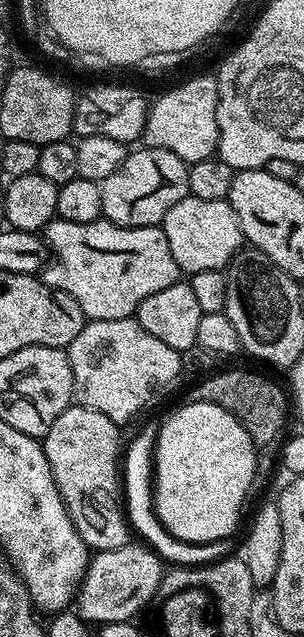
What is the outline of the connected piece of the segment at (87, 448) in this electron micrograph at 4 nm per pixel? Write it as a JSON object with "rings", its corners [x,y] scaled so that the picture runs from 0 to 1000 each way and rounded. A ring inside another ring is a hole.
{"rings":[[[230,636],[141,684],[155,724],[194,761],[194,774],[207,780],[234,818],[280,846],[280,854],[309,867],[391,862],[395,857],[418,857],[431,851],[431,826],[405,794],[401,735],[391,732],[405,721],[405,692],[398,695],[398,683],[385,677],[395,677],[388,666],[339,655],[339,648],[263,636]]]}

